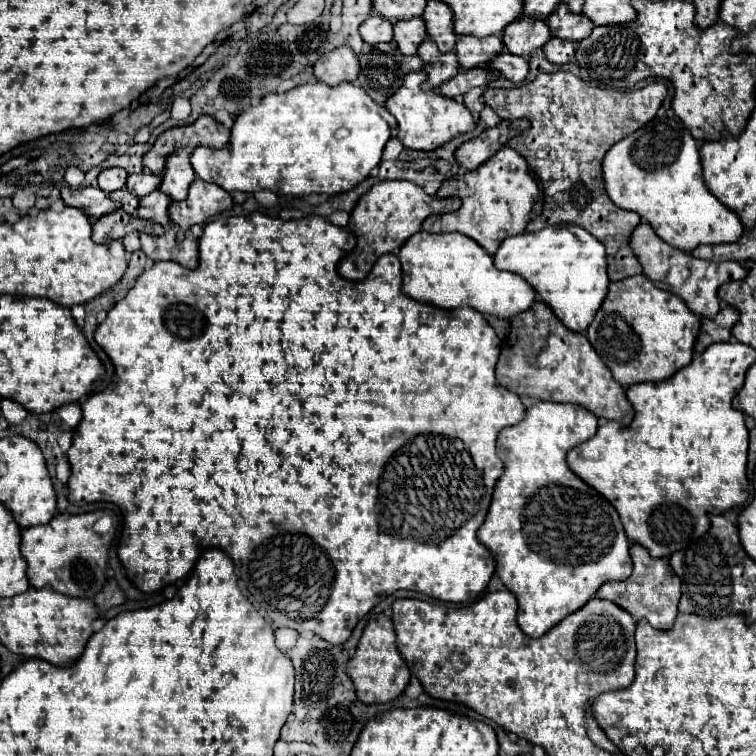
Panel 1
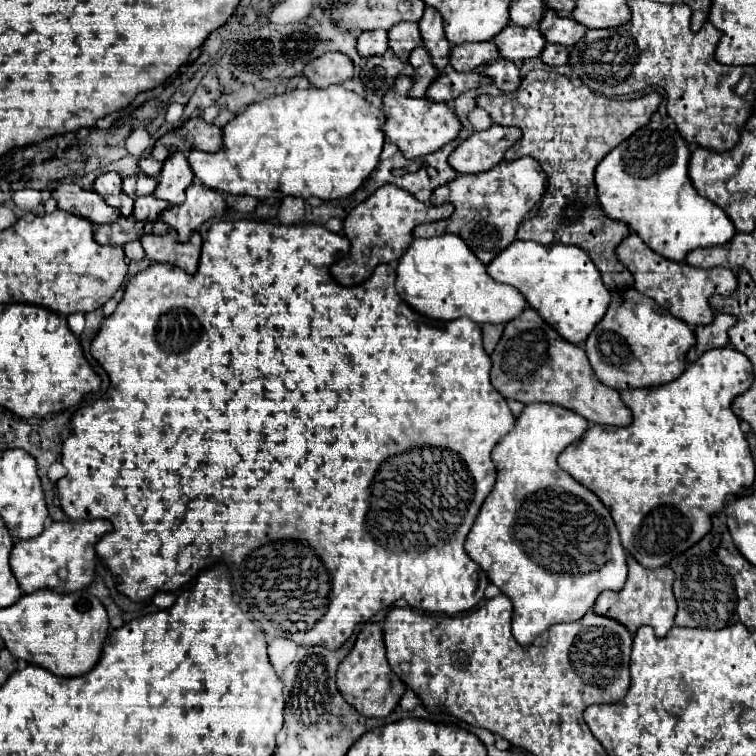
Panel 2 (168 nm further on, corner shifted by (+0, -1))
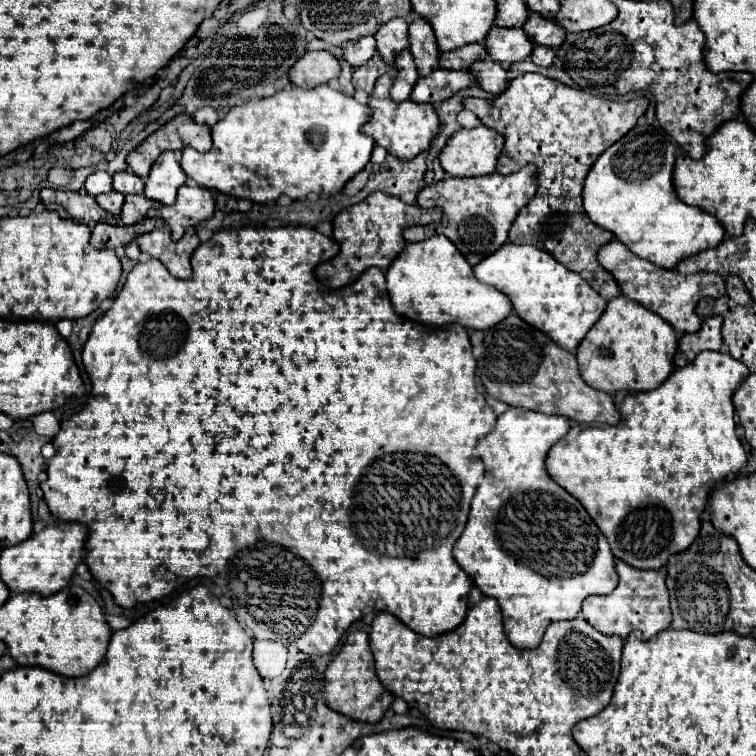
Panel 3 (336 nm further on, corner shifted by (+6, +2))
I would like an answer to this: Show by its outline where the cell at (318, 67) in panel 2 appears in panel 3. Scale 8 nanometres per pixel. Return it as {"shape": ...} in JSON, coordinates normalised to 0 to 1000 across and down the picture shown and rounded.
{"shape":[[[406,67],[382,94],[388,112],[401,118],[414,118],[433,110],[440,102],[448,102],[451,83],[435,67]]]}

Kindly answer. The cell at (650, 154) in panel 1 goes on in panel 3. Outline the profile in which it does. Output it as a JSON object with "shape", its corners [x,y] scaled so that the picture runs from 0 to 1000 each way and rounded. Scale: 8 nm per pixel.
{"shape":[[[848,160],[792,205],[771,245],[771,274],[782,292],[813,308],[840,337],[880,356],[890,356],[901,343],[951,324],[959,313],[959,303],[943,284],[911,274],[896,261],[890,247],[893,200],[890,184],[874,168]]]}

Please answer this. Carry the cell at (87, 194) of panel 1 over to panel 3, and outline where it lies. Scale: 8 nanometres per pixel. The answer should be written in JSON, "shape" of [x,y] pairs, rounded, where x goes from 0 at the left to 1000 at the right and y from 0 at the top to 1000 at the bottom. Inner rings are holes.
{"shape":[[[78,253],[70,263],[75,271],[81,271],[78,279],[89,276],[89,282],[102,290],[110,292],[112,298],[123,300],[126,295],[144,295],[152,298],[155,290],[149,284],[144,284],[144,279],[134,276],[131,269],[126,266],[126,261],[115,258],[115,255],[99,255],[99,253]],[[89,261],[89,269],[86,269]]]}

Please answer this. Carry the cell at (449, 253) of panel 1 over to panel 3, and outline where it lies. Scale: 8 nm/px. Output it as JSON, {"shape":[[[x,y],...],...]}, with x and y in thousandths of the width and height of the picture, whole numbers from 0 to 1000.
{"shape":[[[589,311],[538,321],[512,356],[512,385],[522,411],[544,425],[583,433],[607,427],[620,435],[647,435],[676,414],[673,393],[649,377],[631,372],[626,353]]]}

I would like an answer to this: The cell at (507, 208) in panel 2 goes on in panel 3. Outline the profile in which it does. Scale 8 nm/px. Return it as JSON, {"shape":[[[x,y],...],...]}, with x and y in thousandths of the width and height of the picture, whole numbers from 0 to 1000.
{"shape":[[[694,218],[676,231],[647,229],[642,234],[589,234],[586,239],[557,250],[552,269],[557,274],[586,276],[581,308],[594,313],[623,351],[631,351],[671,319],[673,300],[687,276],[708,261],[708,229],[708,218]]]}

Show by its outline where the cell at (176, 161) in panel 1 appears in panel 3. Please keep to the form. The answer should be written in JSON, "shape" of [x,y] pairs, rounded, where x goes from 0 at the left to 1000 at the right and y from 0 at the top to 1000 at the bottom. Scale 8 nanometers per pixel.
{"shape":[[[216,200],[210,210],[200,221],[200,231],[194,231],[192,261],[213,266],[218,271],[229,271],[234,261],[234,250],[245,245],[245,226],[239,224],[229,200]]]}

